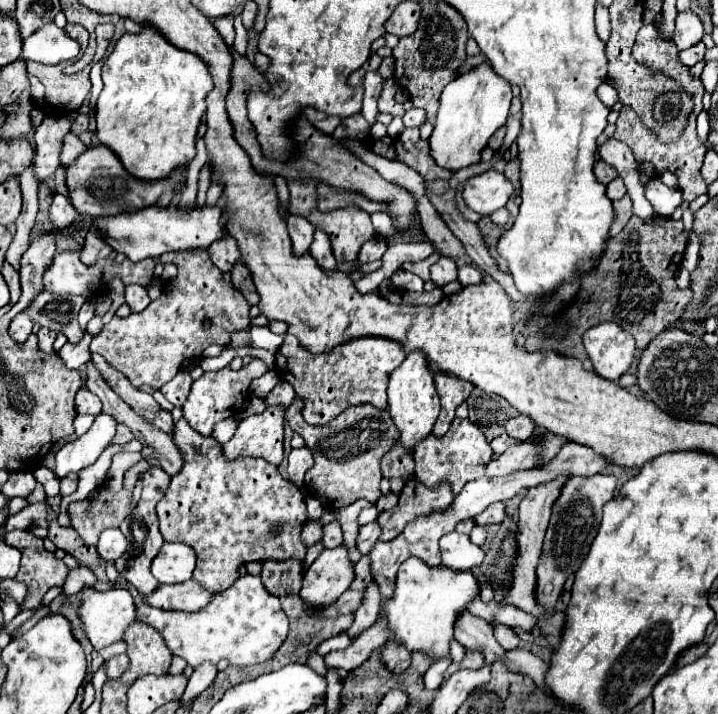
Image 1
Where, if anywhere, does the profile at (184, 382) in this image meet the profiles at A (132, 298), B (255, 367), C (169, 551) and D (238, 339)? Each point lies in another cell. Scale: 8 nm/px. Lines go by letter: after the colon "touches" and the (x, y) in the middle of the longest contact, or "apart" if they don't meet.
A: apart
B: touches (188, 394)
C: apart
D: apart

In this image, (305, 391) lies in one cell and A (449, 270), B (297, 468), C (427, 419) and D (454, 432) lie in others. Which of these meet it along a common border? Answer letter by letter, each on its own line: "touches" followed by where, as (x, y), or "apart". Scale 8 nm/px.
A: apart
B: apart
C: touches (389, 379)
D: apart

